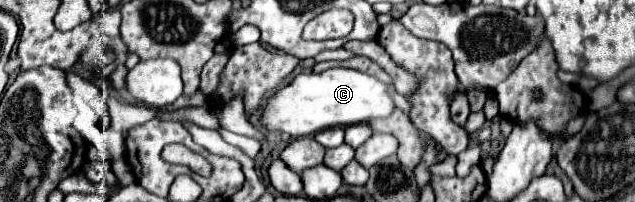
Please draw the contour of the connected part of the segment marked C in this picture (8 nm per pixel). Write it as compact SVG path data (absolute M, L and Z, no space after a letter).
M328 69L324 73L302 73L290 85L280 89L266 105L262 113L262 127L270 131L288 133L290 137L316 135L330 127L350 127L368 123L372 119L390 117L396 103L388 91L388 85L374 75L356 69Z

